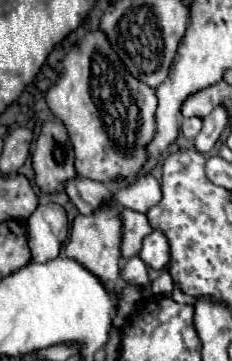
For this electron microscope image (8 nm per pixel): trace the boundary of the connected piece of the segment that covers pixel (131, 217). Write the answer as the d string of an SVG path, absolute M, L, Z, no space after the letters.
M124 208L122 210L122 222L124 222L124 232L122 232L122 256L130 258L140 252L140 244L144 236L152 232L146 214L134 212Z

